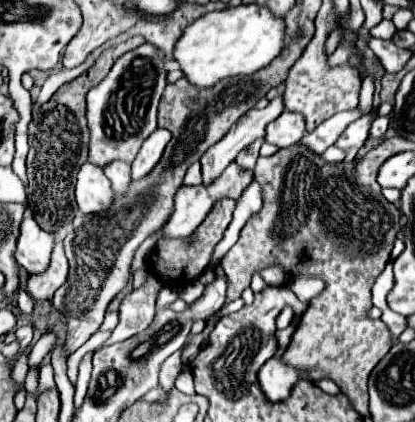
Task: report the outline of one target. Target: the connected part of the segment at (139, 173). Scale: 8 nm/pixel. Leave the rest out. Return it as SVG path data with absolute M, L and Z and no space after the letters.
M158 128L148 136L148 140L142 144L138 156L132 162L132 180L144 178L158 164L158 160L162 156L166 144L170 142L170 138L172 138L172 134L164 128Z

